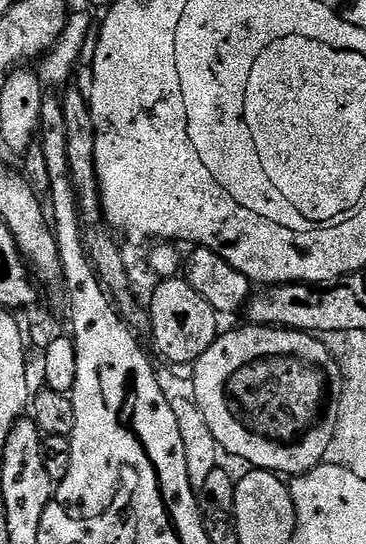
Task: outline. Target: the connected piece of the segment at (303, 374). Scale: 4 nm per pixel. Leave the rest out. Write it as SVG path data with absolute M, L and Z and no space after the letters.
M243 325L237 331L228 331L217 334L216 340L202 353L202 357L195 362L190 387L196 390L194 402L202 409L202 417L206 417L206 425L210 425L210 433L218 440L221 448L232 455L237 455L240 459L245 459L249 468L260 468L264 471L273 471L284 477L295 477L304 475L319 467L325 462L328 446L332 443L332 438L337 438L336 430L336 408L340 406L340 392L344 385L344 378L340 376L340 366L324 344L323 338L307 331L294 331L291 329L281 329L275 325Z

